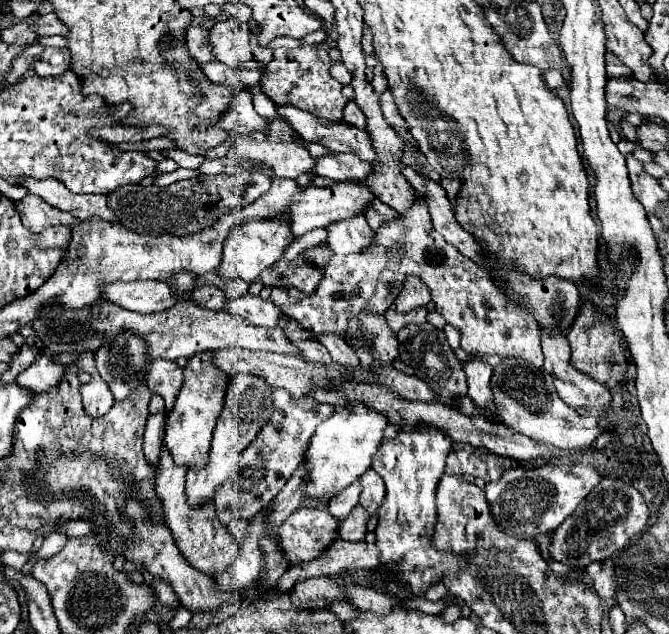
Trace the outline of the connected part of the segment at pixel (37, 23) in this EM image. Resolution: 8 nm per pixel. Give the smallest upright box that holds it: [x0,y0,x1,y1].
[20,14,68,36]

